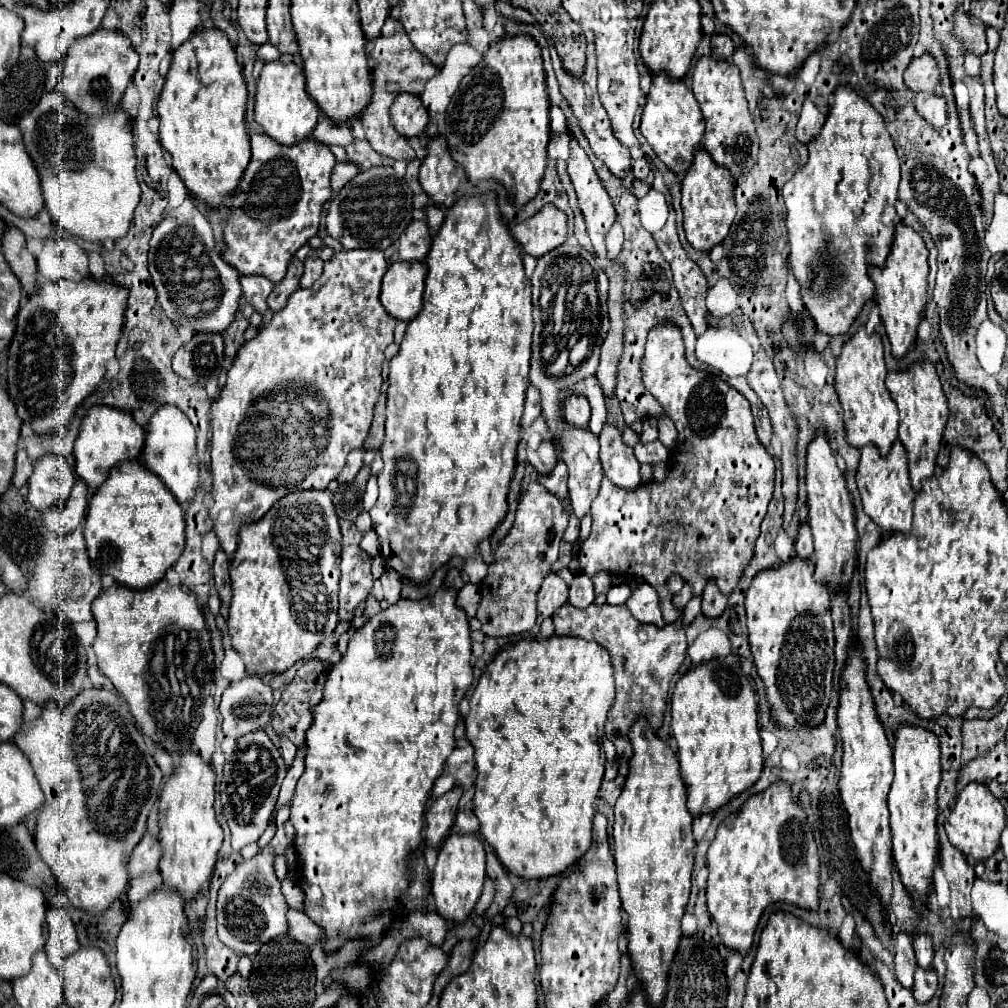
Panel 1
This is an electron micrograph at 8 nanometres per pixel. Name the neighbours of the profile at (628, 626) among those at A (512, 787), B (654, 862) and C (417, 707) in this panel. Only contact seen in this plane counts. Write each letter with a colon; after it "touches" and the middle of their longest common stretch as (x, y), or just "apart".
A: touches (611, 667)
B: touches (629, 730)
C: apart

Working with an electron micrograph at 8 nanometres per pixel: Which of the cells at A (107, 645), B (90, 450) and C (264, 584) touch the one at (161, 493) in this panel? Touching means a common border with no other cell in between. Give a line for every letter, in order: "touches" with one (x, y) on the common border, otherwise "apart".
A: touches (138, 589)
B: touches (111, 468)
C: apart

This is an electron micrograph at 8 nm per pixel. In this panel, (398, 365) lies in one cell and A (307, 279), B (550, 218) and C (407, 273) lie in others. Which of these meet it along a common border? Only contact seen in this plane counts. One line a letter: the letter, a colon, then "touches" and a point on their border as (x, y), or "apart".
A: apart
B: touches (515, 239)
C: touches (422, 293)

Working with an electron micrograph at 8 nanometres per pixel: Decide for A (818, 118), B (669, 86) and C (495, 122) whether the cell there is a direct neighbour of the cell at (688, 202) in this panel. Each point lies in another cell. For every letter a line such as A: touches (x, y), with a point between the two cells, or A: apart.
A: apart
B: touches (692, 161)
C: apart

